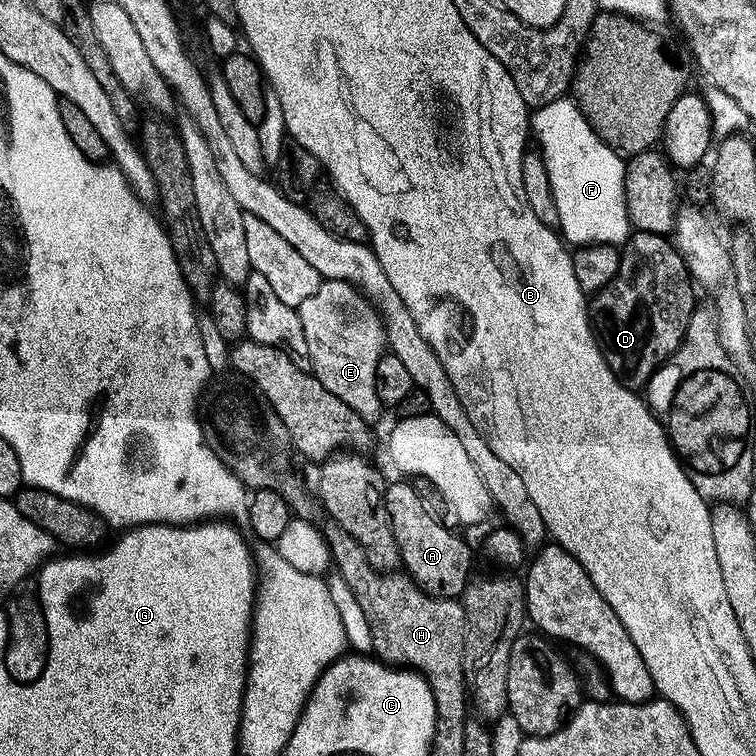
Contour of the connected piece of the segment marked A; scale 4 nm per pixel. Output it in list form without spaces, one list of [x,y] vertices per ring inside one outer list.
[[[400,478],[397,484],[389,483],[384,489],[384,505],[398,542],[403,571],[427,596],[454,600],[464,595],[472,572],[472,548],[460,536],[455,536],[440,520],[428,513],[422,497],[416,493],[415,483]]]

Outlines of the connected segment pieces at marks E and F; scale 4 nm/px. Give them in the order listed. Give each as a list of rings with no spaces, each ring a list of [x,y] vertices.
[[[324,280],[298,309],[302,334],[306,334],[308,362],[313,376],[369,422],[382,412],[374,386],[376,367],[386,352],[384,322],[375,306],[353,284]]]
[[[561,98],[535,109],[530,116],[530,132],[540,143],[536,143],[538,151],[549,172],[563,239],[572,246],[623,245],[630,235],[624,197],[625,161],[588,125],[576,101]]]

